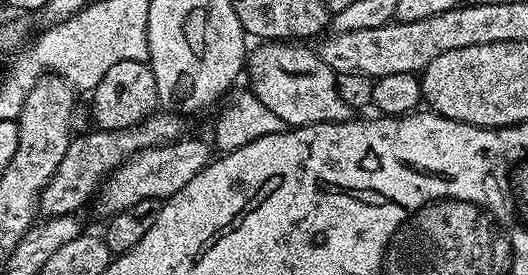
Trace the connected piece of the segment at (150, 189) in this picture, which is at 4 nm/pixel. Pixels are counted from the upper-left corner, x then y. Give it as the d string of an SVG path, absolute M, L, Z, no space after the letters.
M181 136L167 144L159 144L127 157L116 169L100 182L94 194L96 213L101 219L112 217L118 211L126 211L126 207L134 207L134 203L142 203L142 199L167 199L173 197L198 171L207 167L210 160L208 145L196 137Z

